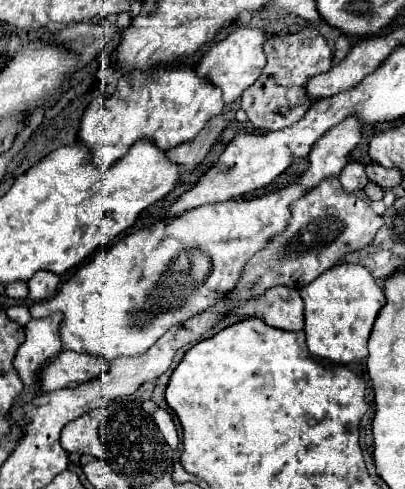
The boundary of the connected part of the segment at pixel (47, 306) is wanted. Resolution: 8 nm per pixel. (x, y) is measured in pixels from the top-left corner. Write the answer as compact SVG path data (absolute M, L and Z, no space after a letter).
M347 116L341 124L337 124L337 128L325 132L313 144L307 156L309 168L301 176L297 176L295 182L291 182L287 188L251 200L227 200L219 204L199 206L183 212L181 216L175 216L171 220L159 220L149 228L143 228L139 232L121 238L115 246L98 252L91 262L82 266L71 280L67 280L61 286L57 296L53 296L51 300L31 304L29 311L32 318L43 318L47 314L61 312L63 322L59 332L63 332L61 340L65 350L95 354L107 362L119 356L137 356L147 352L169 328L197 316L199 312L215 304L215 300L235 290L247 260L255 252L263 250L265 244L271 240L271 236L277 236L287 228L287 222L291 220L289 206L295 200L299 200L299 196L305 196L307 190L311 192L311 188L315 188L325 178L339 176L343 172L343 168L349 164L349 156L353 148L361 140L361 128L363 122L357 116Z

